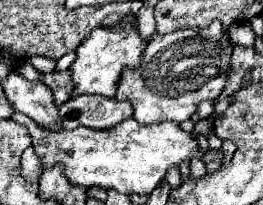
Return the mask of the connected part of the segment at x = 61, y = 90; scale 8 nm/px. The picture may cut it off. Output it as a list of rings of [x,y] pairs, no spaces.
[[[50,72],[50,74],[44,74],[44,80],[42,80],[52,92],[54,92],[54,100],[56,104],[62,104],[70,98],[70,92],[72,92],[72,78],[70,78],[70,72]]]

